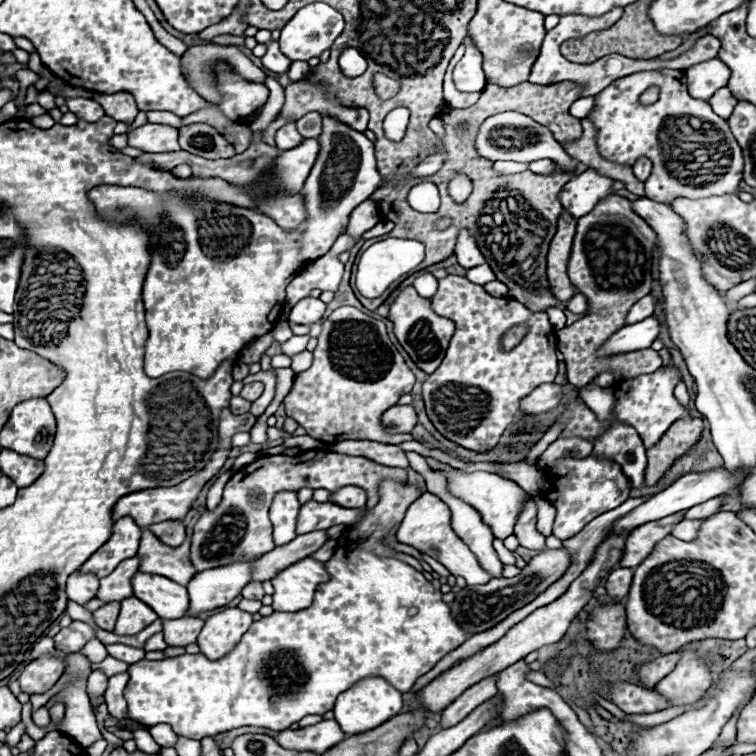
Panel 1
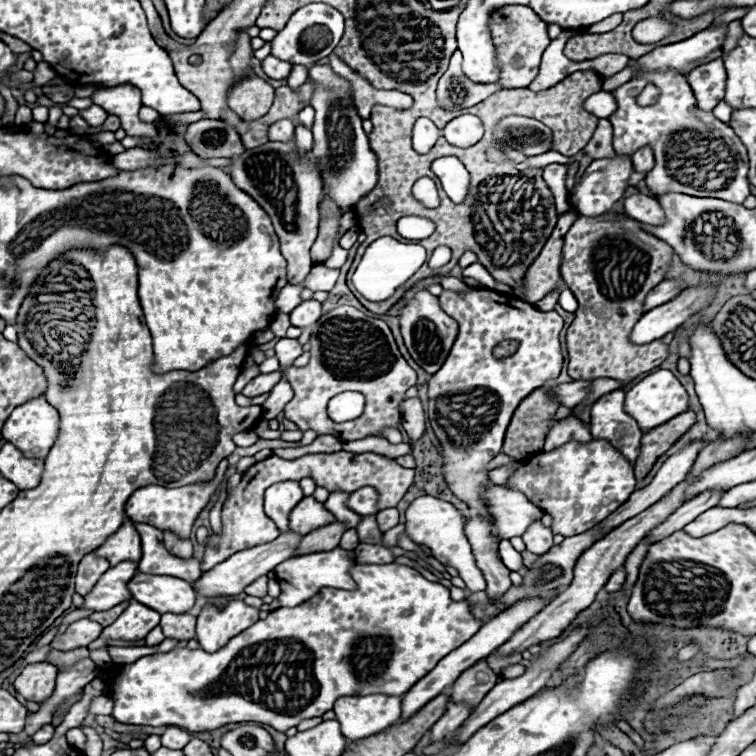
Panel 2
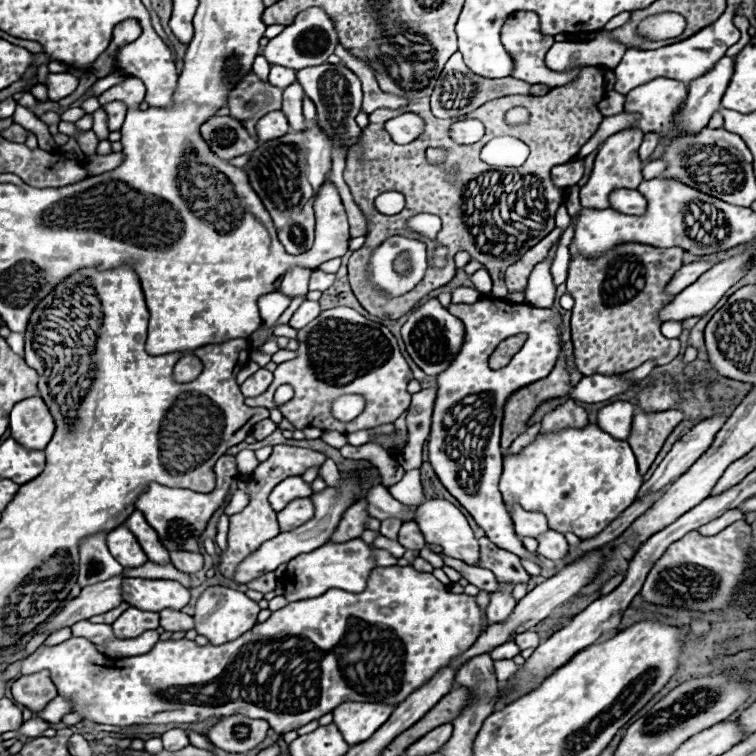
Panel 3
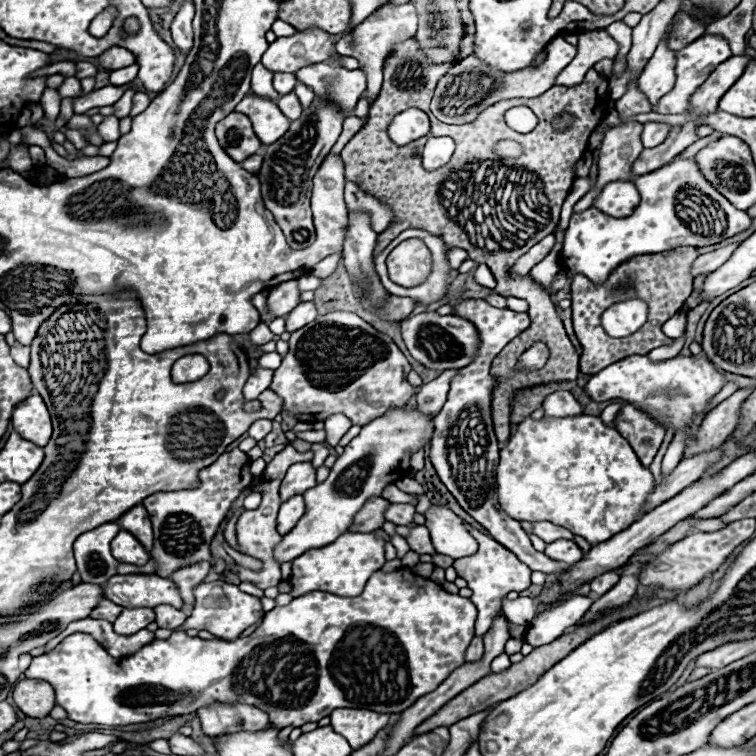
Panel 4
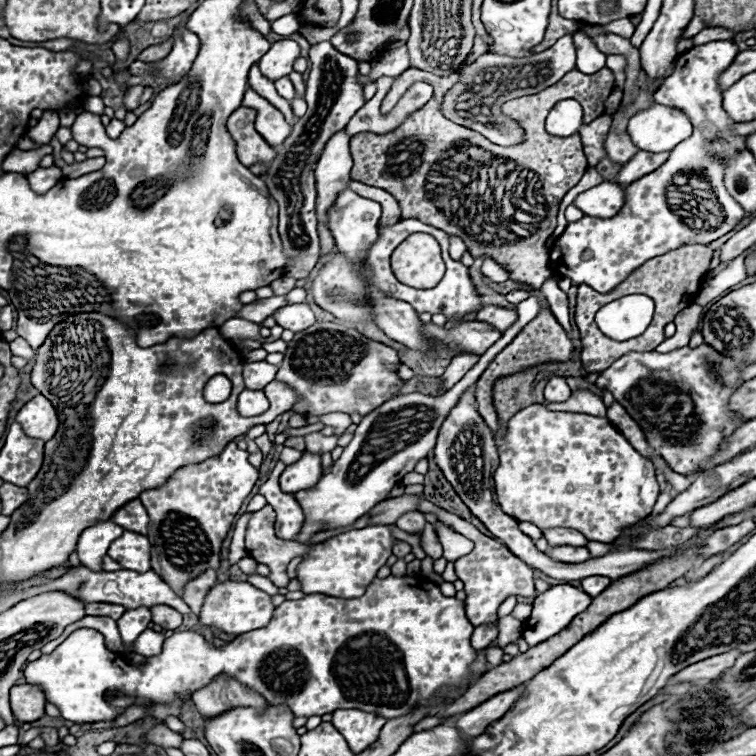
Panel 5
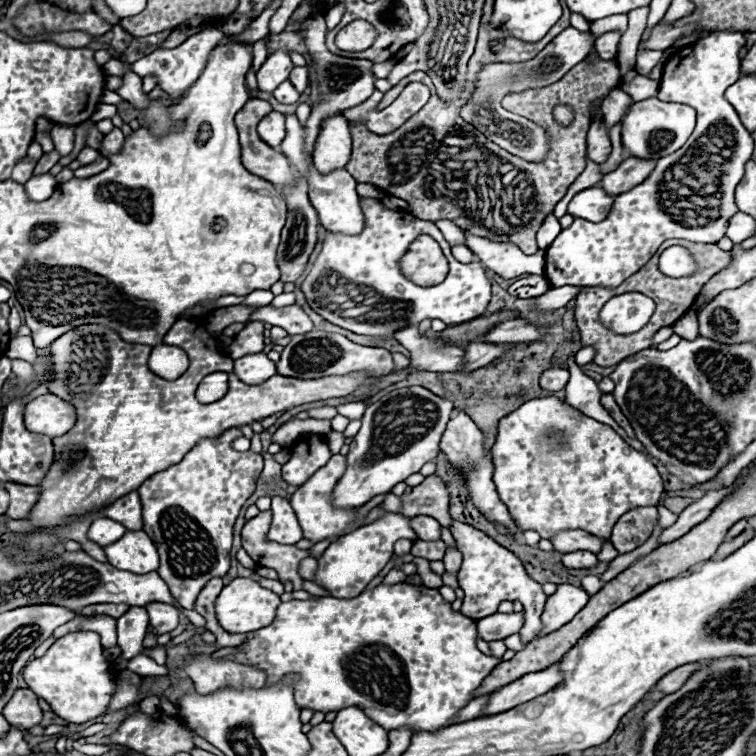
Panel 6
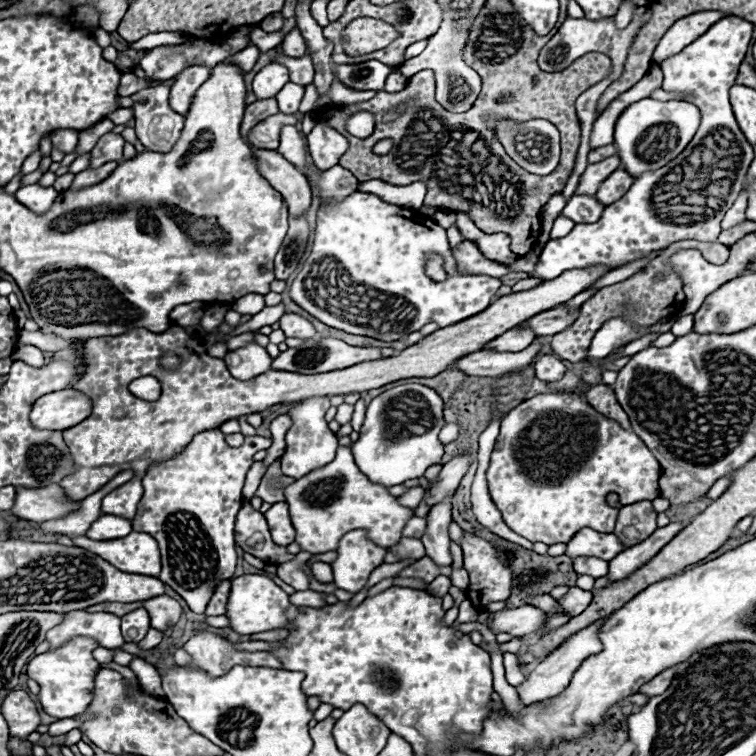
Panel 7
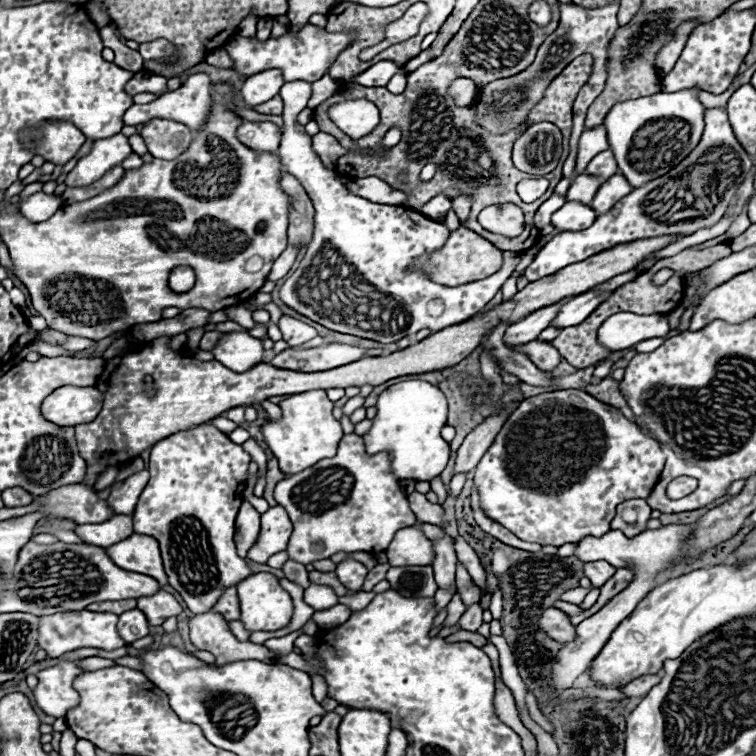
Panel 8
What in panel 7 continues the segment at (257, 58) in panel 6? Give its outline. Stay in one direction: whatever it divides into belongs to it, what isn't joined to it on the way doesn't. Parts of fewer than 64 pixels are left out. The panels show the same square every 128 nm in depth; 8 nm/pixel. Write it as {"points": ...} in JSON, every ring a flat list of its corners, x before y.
{"points":[[254,28,250,34,250,40,254,46,258,46,260,52,268,52,274,46,278,46,282,42,282,32,262,32,260,28]]}

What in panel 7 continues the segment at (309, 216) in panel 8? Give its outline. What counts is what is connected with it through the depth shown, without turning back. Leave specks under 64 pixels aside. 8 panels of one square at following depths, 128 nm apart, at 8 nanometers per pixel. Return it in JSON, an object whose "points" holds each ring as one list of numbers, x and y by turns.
{"points":[[252,148,258,162,258,172,284,196,290,214,304,214,312,202,312,192,306,176,282,158,276,150]]}

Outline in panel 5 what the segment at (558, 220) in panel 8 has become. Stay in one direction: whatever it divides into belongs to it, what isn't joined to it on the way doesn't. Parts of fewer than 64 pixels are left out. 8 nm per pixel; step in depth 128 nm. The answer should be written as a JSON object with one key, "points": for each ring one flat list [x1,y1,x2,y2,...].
{"points":[[604,180,602,184,582,192,574,204,594,218,612,218,626,204,626,188,618,182]]}

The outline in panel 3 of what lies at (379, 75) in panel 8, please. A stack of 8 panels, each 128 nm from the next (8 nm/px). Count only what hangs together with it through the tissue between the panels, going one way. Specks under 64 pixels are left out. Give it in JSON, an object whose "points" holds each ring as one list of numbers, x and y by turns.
{"points":[[310,124,304,132,288,132,278,140,260,142,246,164,246,174,252,190,258,194,266,210,270,212,278,240,288,254,302,254,314,242,314,196,326,180,332,160,332,140,316,126]]}

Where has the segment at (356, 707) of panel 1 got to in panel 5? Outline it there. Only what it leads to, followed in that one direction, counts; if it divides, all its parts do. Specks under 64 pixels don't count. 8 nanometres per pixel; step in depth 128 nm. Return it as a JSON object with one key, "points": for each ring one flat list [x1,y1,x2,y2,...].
{"points":[[336,710,332,714,334,728,346,738,354,754,364,752,378,738,386,718,362,710]]}

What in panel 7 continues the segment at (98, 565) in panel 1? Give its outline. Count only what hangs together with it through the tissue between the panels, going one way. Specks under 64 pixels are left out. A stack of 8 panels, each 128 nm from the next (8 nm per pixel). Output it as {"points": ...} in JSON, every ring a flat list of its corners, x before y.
{"points":[[130,532,124,538,104,540,104,542,78,536,74,538,74,546,86,548,102,556,106,562,110,562,122,572,146,574,146,576,160,574,160,552,158,552,158,544,154,542,154,538,150,538,150,534]]}

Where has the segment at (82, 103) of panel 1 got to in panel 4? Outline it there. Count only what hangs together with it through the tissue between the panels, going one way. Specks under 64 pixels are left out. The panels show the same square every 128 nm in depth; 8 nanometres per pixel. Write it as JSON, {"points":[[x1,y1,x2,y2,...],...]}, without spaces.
{"points":[[104,116,104,120,98,124,98,132,104,142,114,142,120,138,118,132,118,118,116,116]]}

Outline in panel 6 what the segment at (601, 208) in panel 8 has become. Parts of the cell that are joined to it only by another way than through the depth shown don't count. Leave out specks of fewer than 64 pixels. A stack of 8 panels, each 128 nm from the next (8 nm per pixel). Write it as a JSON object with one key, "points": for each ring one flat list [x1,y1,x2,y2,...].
{"points":[[626,158,616,170,612,170,610,174,604,174,600,186,616,196,616,194,622,194,634,186,638,186,640,182,644,182,650,174,650,170,654,170,656,166,656,160,650,162,650,160,642,160,642,158]]}

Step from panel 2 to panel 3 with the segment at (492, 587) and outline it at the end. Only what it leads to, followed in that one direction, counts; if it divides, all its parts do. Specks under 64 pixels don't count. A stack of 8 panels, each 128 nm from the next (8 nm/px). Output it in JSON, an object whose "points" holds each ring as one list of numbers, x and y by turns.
{"points":[[500,582,498,586,500,586,500,590,492,592,490,602,488,602,488,608,486,608,486,618,488,618,490,624,504,622,510,616,510,612,514,610,514,606,516,606,516,600,512,598,514,584]]}

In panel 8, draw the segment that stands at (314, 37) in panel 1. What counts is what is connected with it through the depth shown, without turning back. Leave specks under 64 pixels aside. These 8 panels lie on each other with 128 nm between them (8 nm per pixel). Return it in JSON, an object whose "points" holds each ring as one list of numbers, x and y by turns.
{"points":[[264,70,262,74,254,74,246,78,242,86,242,96,248,102,248,106,256,106,262,102,268,102,274,98,284,84,280,70]]}

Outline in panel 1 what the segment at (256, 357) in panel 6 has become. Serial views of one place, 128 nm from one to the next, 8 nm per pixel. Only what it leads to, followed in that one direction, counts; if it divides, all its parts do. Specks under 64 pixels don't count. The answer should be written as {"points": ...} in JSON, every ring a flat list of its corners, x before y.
{"points":[[252,382,252,384,246,384,246,386,242,388,240,396,246,398,246,400,250,400,250,402,254,402,254,400,262,394,262,390,264,390,264,384,262,384,262,382]]}

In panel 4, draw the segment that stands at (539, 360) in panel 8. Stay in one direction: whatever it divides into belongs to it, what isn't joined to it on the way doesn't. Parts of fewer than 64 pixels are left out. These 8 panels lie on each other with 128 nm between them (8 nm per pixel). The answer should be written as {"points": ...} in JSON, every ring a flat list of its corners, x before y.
{"points":[[554,392,544,400,546,418,562,418,562,416,578,416,582,414,582,406,570,392]]}

